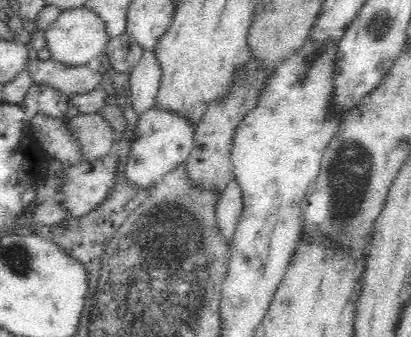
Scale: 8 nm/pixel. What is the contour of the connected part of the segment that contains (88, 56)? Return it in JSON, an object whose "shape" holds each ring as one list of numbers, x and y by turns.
{"shape":[[84,6,62,11,44,33,50,58,70,66,86,65,92,58,99,58,110,39,104,19,94,9]]}

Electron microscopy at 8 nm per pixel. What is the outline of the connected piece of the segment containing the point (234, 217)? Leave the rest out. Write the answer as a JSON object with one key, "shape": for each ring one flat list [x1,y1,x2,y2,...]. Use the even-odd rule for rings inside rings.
{"shape":[[233,177,228,186,221,192,221,198,216,210,216,223,223,236,231,242,238,221,244,209,242,188,239,181]]}

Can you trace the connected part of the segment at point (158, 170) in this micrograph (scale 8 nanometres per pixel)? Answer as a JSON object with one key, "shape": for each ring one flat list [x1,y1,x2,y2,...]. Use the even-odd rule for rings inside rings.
{"shape":[[154,103,147,111,139,114,138,128,130,144,130,156,126,159,125,172,133,186,150,188,158,184,164,173,172,171,177,164,188,158,194,148,194,132,197,124,184,113]]}

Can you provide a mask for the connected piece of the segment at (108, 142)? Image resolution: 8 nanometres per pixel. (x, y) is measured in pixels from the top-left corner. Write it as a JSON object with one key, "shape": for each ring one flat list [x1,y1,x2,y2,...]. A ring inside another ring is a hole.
{"shape":[[78,113,66,122,70,133,82,143,86,160,91,161,110,153,117,134,112,123,100,113]]}

